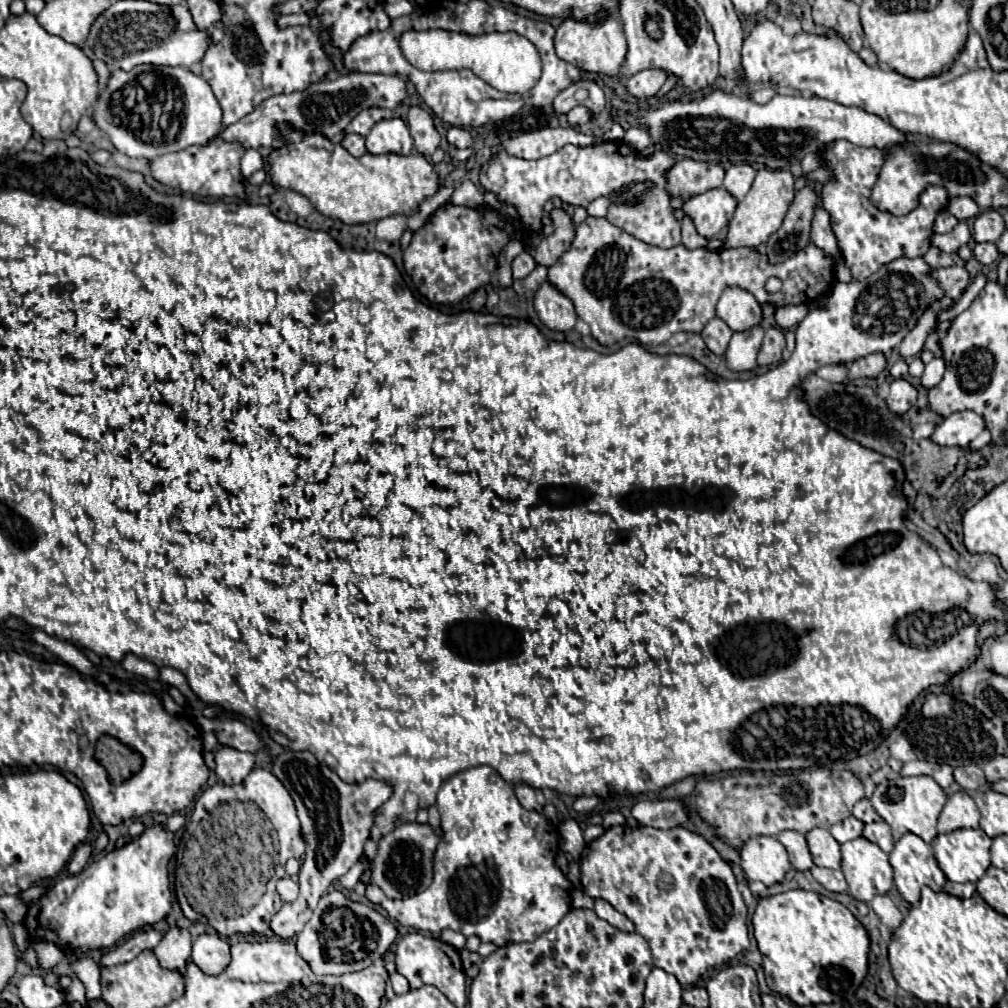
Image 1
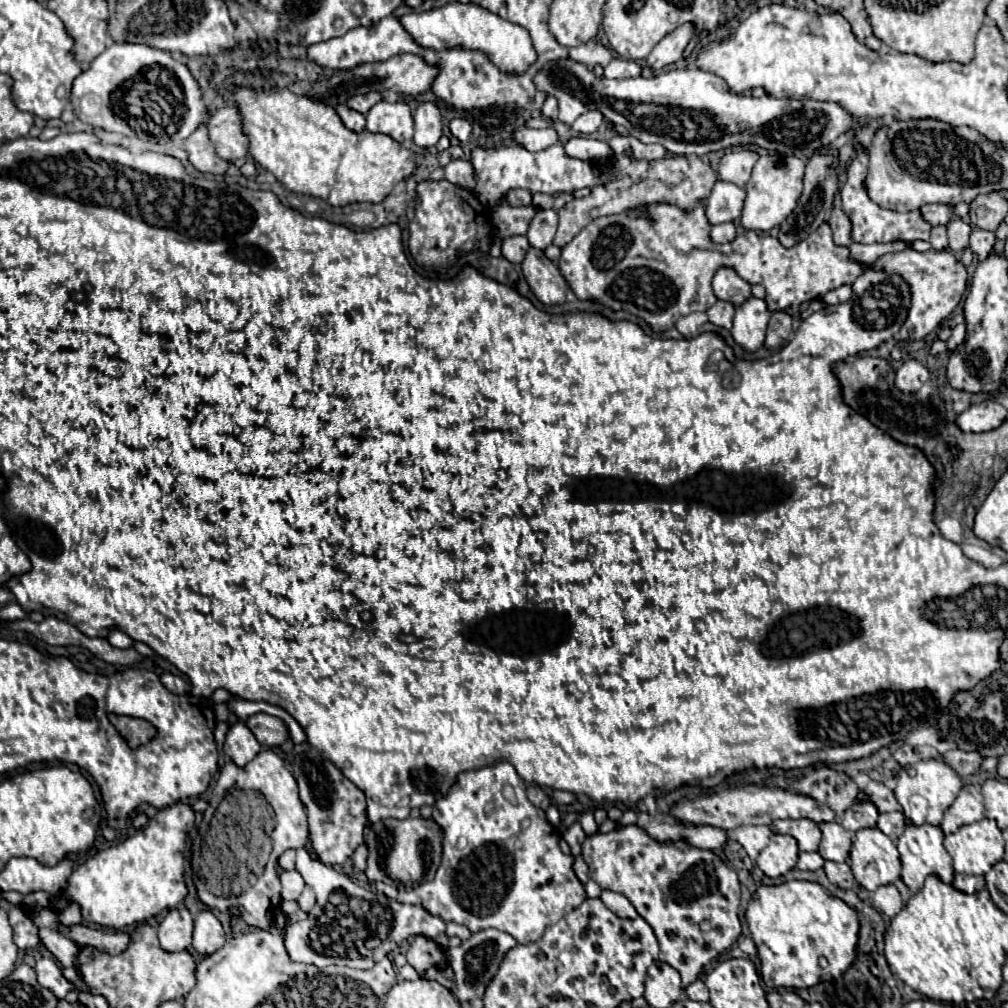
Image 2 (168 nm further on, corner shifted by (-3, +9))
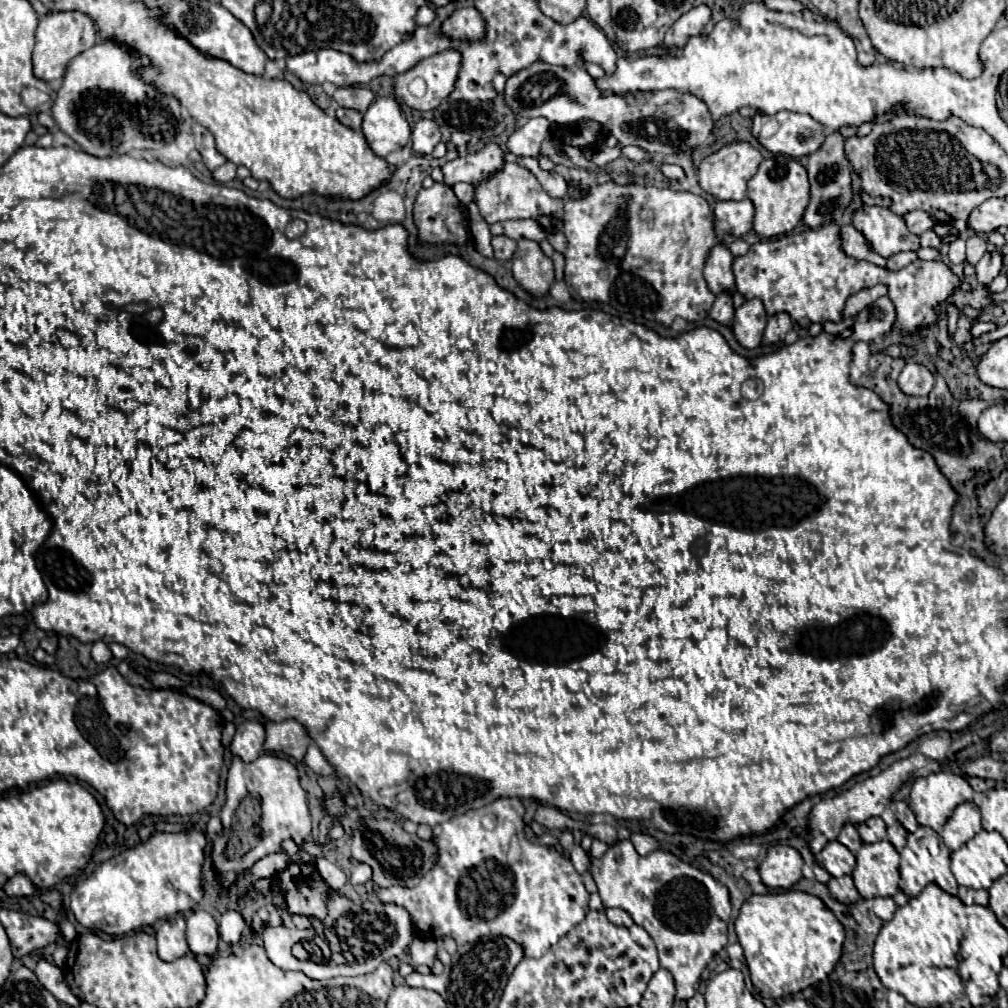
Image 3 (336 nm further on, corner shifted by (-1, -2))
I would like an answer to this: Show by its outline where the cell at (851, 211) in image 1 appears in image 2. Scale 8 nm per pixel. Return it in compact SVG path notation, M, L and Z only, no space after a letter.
M861 151L851 167L849 167L849 175L847 175L847 183L841 189L841 205L843 211L849 215L851 223L853 223L853 241L857 243L891 243L891 241L915 241L915 239L923 239L929 241L929 231L931 225L923 221L919 211L909 211L909 213L899 213L899 211L889 211L879 207L875 201L869 199L867 191L863 189L863 179L867 175L867 151Z

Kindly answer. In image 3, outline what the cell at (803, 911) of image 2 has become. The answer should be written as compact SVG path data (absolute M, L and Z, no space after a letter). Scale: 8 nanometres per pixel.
M799 890L751 896L741 906L739 918L735 920L735 932L737 932L739 944L745 950L745 960L751 972L751 982L761 994L761 998L781 998L781 996L797 994L803 988L825 980L835 970L843 954L843 942L845 942L845 928L835 918L835 914L829 908L825 908L817 896L811 896Z

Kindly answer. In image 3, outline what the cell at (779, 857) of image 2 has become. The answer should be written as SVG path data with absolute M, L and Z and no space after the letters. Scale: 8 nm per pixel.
M771 846L759 864L759 876L767 888L791 888L801 880L803 858L791 846Z

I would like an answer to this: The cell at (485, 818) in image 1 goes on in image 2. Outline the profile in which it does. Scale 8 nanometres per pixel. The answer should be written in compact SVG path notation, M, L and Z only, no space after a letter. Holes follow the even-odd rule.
M495 763L477 771L461 773L449 795L433 805L433 821L443 829L443 859L435 877L417 885L417 891L399 893L397 887L389 887L381 881L375 883L375 889L379 893L385 893L387 897L421 905L431 915L443 921L461 923L471 933L493 927L513 935L519 943L525 945L539 941L539 937L543 937L543 931L549 925L555 925L555 921L565 917L571 909L579 907L587 899L587 893L573 871L573 855L565 855L559 849L561 833L545 819L545 811L527 801L525 789L525 781L509 763ZM505 785L511 785L515 789L517 805L511 805L503 797ZM489 801L495 805L495 811L491 815L485 813L485 805Z

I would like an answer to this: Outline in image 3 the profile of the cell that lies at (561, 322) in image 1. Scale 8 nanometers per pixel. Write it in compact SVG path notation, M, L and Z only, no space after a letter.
M519 240L517 252L513 254L513 276L515 280L535 298L549 294L553 286L553 262L547 258L539 244L533 240Z

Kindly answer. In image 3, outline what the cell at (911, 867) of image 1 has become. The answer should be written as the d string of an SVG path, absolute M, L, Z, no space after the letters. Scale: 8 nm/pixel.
M919 828L907 836L907 846L900 852L900 888L907 896L917 896L927 884L937 884L947 894L957 896L957 882L949 870L949 848L941 842L939 834L931 828Z

